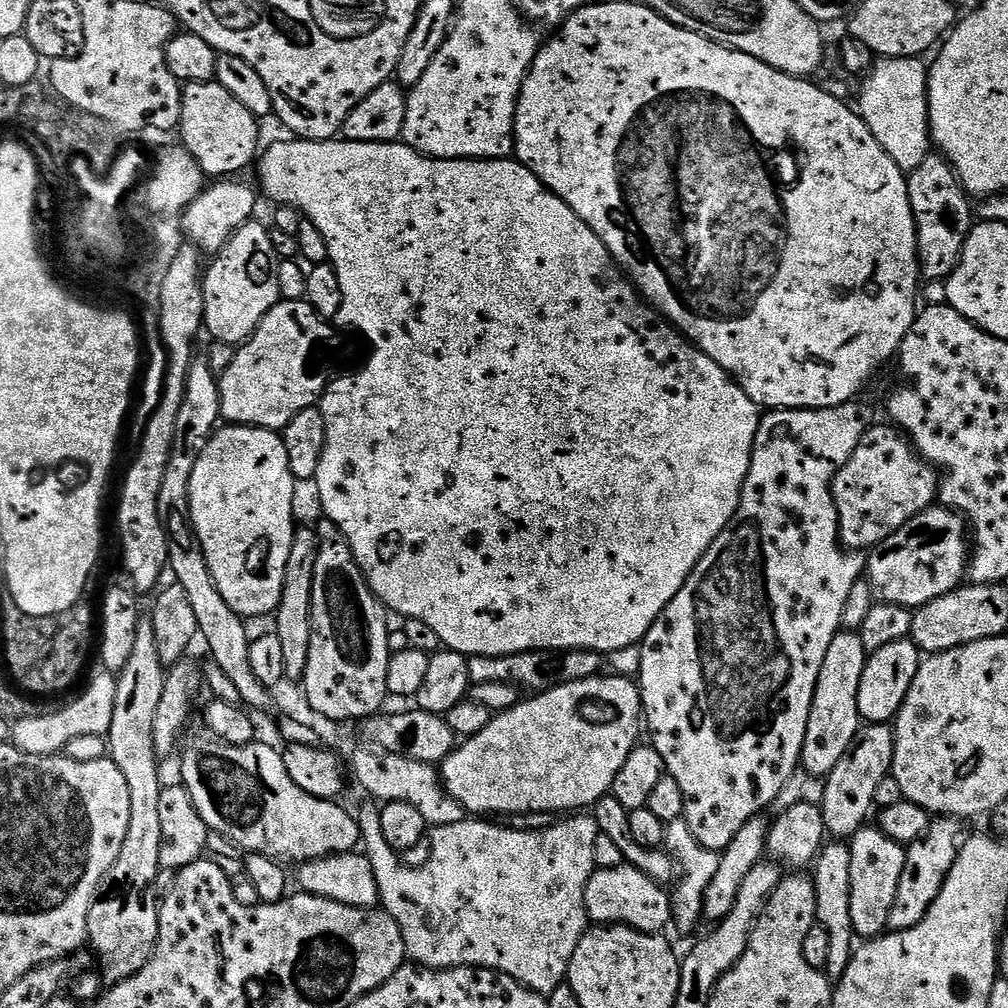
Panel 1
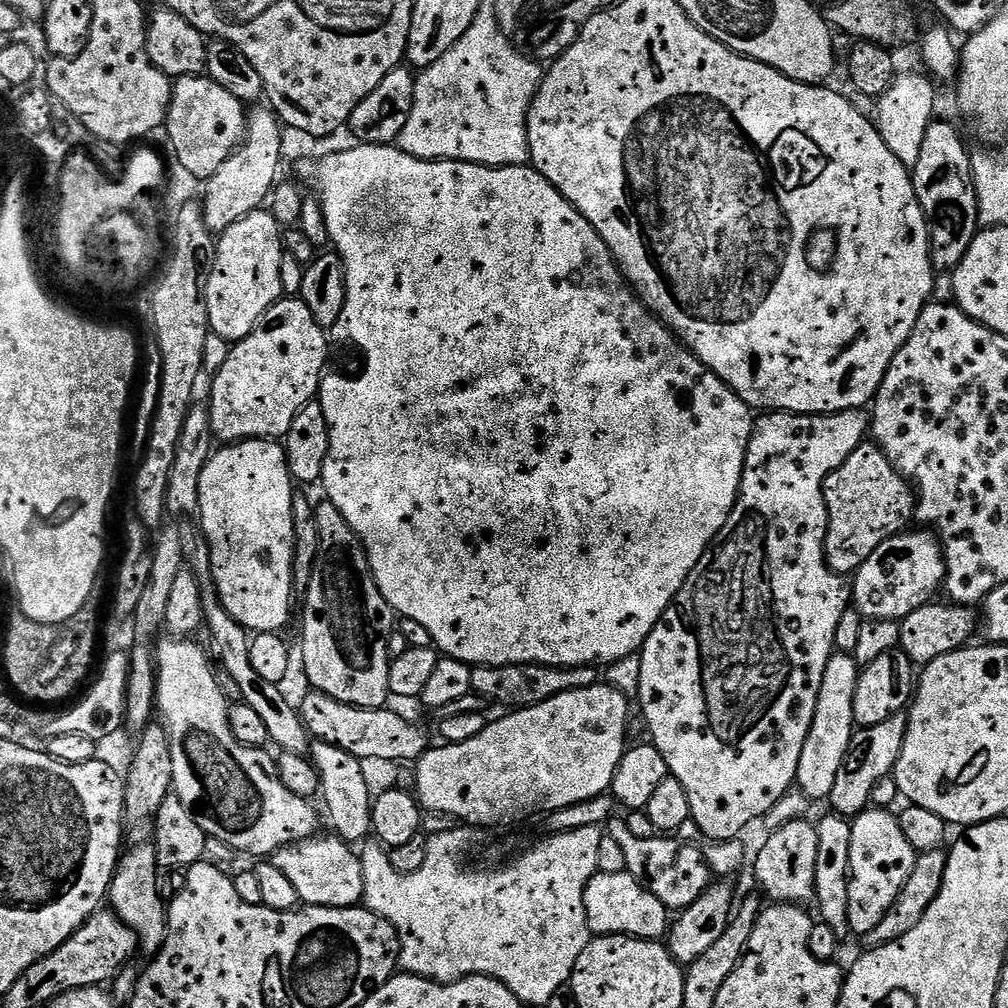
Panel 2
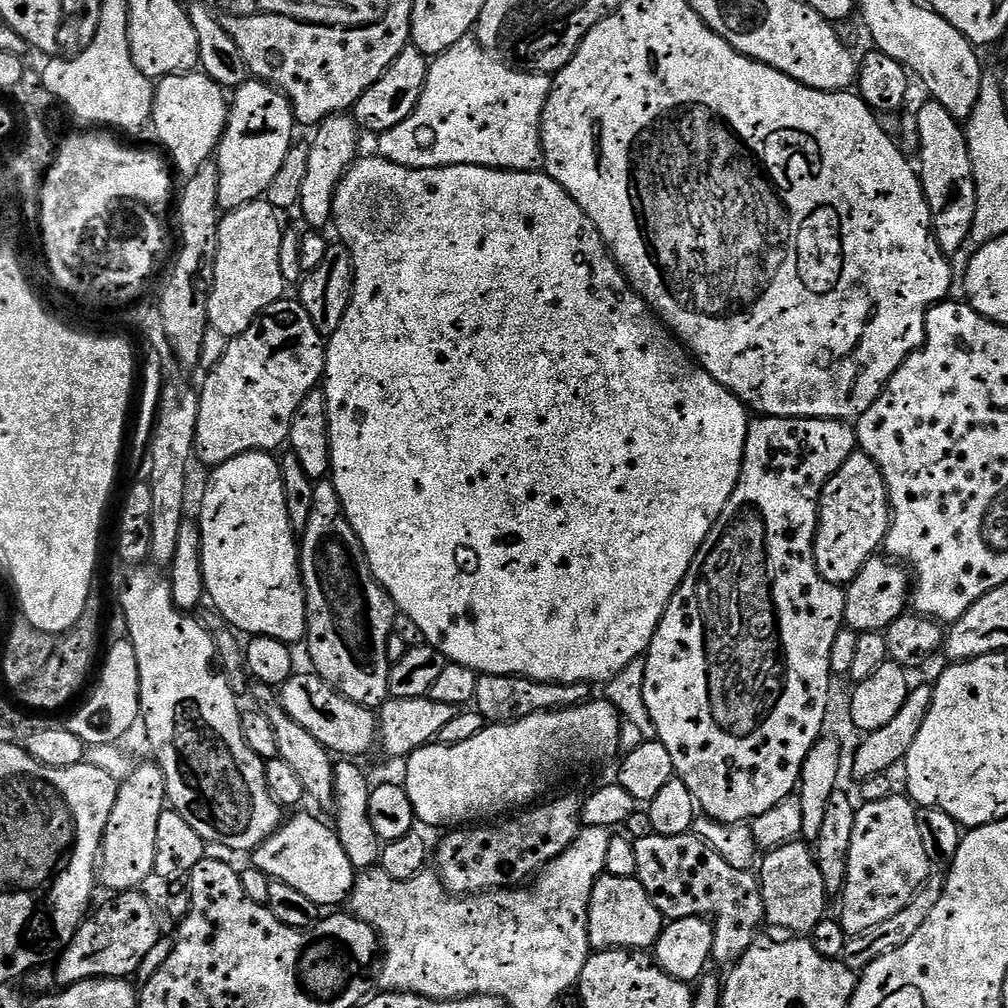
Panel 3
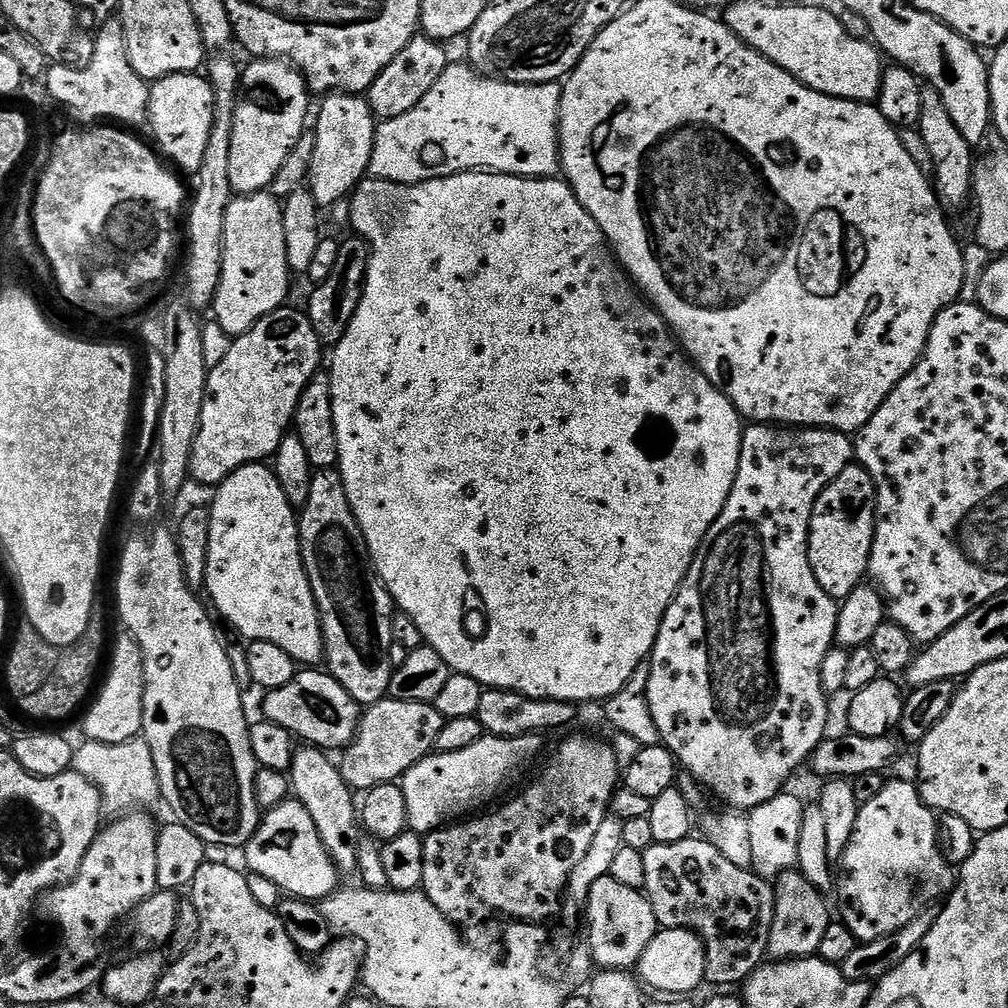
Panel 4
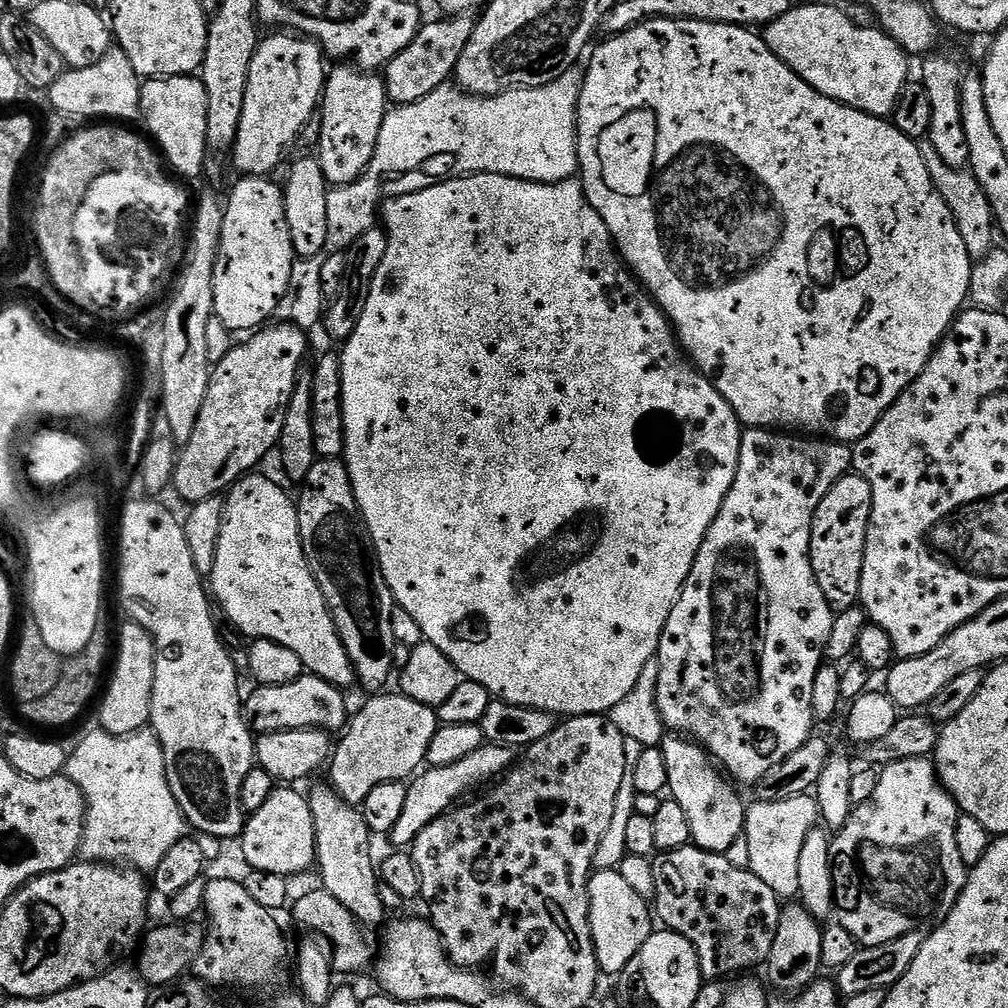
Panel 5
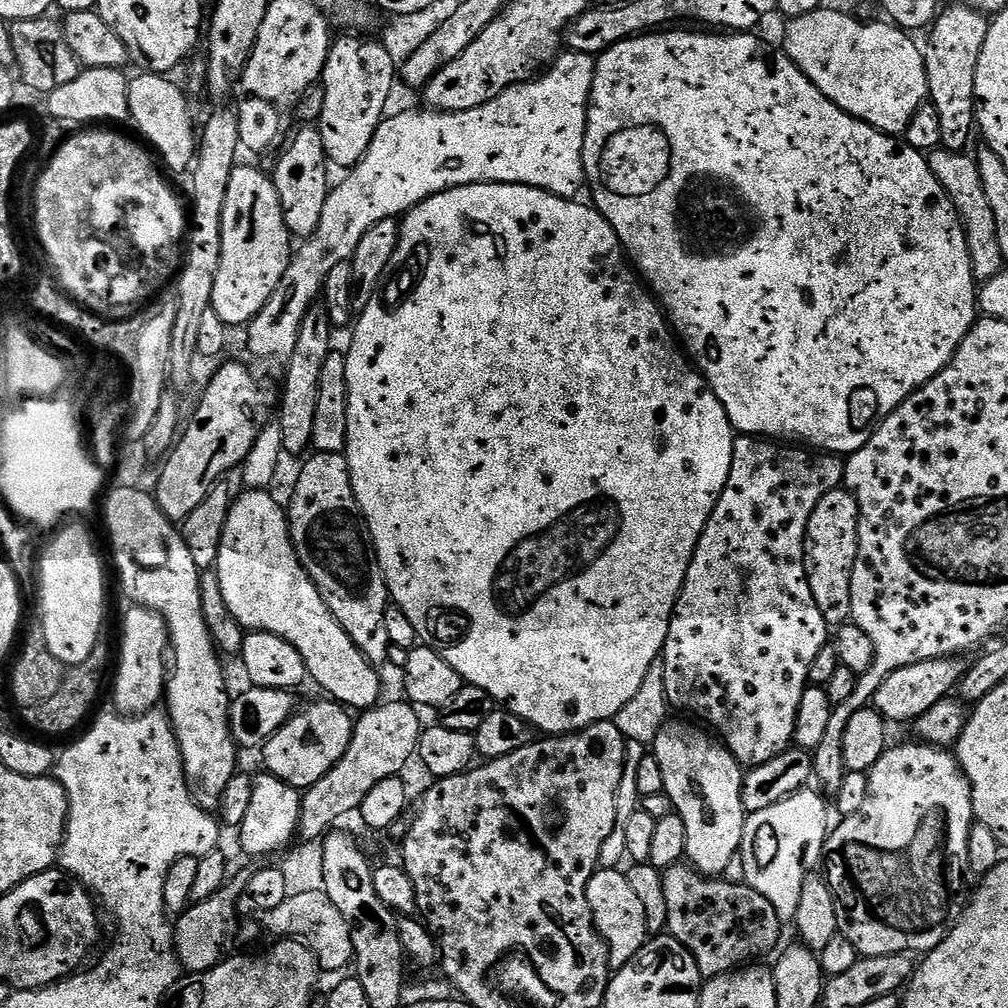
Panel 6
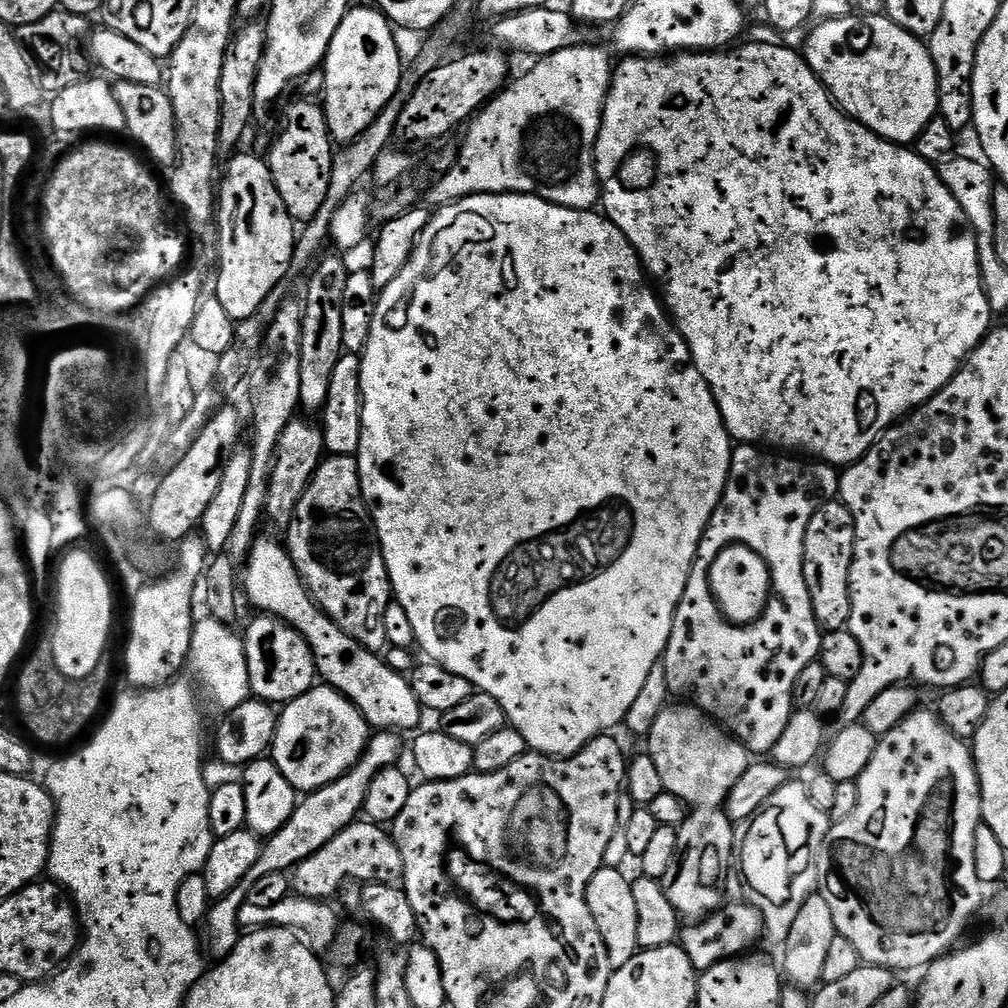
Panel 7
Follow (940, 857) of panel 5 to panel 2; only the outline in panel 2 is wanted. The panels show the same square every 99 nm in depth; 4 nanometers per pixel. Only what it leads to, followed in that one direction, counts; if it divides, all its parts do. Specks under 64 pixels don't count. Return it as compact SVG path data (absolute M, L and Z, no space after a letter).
M869 807L852 820L850 870L848 871L848 932L863 938L894 906L906 878L916 865L918 853L906 842L899 819L891 811Z

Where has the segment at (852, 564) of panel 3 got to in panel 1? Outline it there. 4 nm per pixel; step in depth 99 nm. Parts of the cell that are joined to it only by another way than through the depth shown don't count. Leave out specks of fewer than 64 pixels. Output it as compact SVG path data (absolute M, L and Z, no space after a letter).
M892 426L876 427L869 427L852 457L840 467L840 472L832 482L832 498L836 501L836 513L840 519L840 542L848 550L864 550L881 544L886 537L906 526L906 522L914 519L919 512L933 507L938 500L937 469L912 447L903 432Z

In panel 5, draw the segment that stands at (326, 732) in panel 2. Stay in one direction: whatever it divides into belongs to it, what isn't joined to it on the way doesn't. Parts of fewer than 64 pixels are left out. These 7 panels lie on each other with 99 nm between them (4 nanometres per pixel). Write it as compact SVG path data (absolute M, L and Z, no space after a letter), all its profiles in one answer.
M311 674L300 676L286 686L263 686L255 689L242 704L244 721L253 733L283 732L299 728L318 728L329 734L336 734L347 725L350 707L344 701L345 693L330 682Z

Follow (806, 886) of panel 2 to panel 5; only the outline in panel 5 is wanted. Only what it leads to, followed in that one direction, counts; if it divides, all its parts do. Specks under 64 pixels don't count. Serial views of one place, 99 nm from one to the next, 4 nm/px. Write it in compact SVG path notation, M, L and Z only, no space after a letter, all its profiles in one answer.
M788 902L781 907L778 918L778 934L774 934L774 946L766 961L767 983L777 988L785 997L798 996L811 984L815 984L822 972L822 934L824 929L815 916L799 902Z

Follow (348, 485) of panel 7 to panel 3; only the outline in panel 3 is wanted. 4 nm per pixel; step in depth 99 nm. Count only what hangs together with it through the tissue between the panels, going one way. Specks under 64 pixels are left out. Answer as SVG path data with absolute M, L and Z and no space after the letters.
M331 479L316 484L314 506L310 506L310 518L303 528L298 551L308 603L306 645L315 675L355 704L379 709L389 699L386 644L398 609L370 570L362 542L344 516Z

